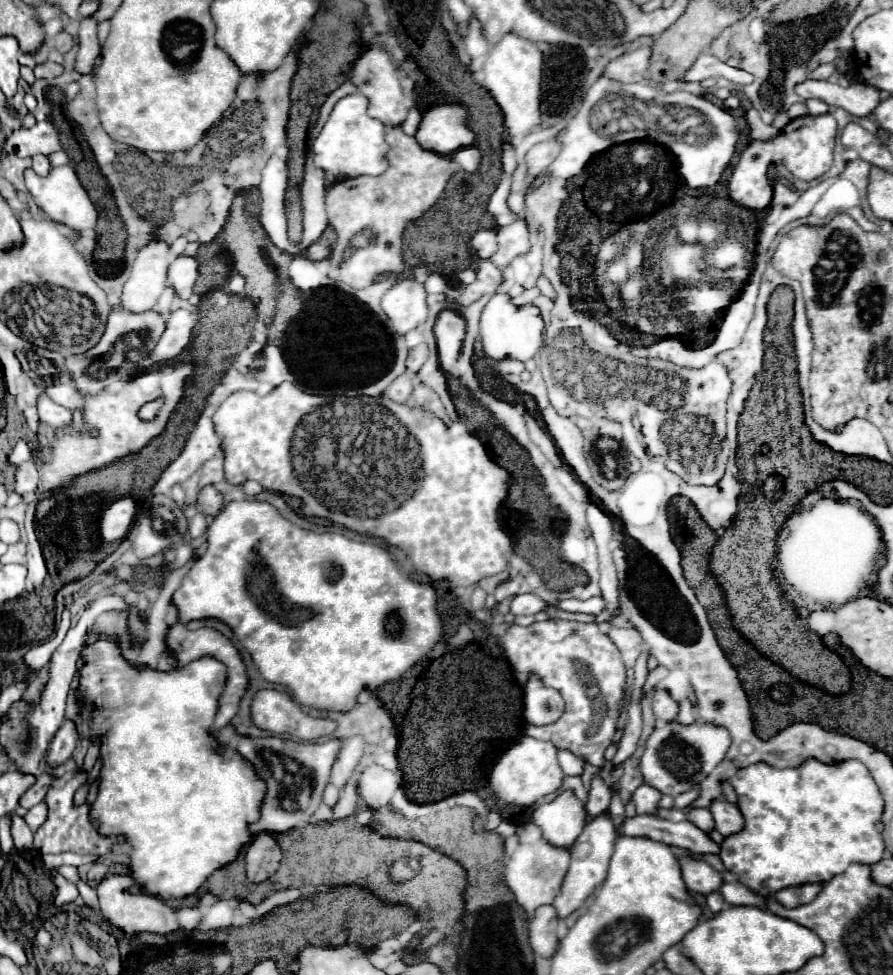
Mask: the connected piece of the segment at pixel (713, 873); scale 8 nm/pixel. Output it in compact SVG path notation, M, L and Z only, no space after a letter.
M684 857L684 859L680 859L680 865L682 865L684 883L694 893L708 895L712 891L718 891L724 883L722 875L716 869L712 869L708 863L700 861L700 859Z

